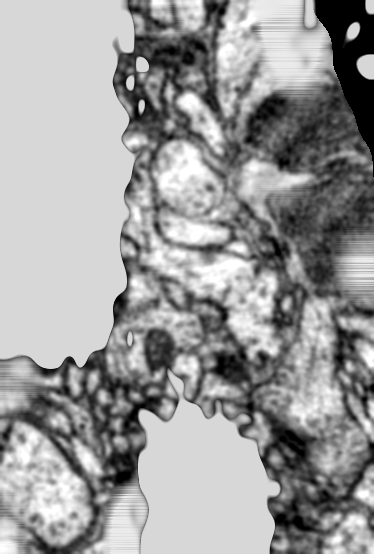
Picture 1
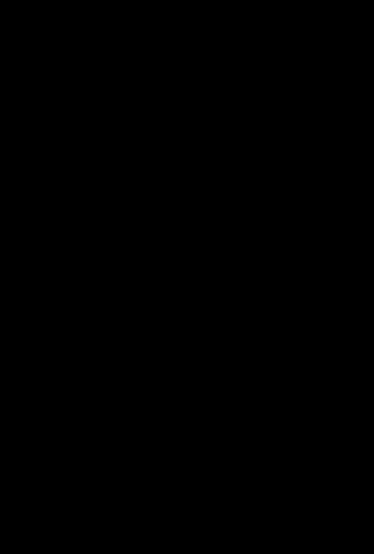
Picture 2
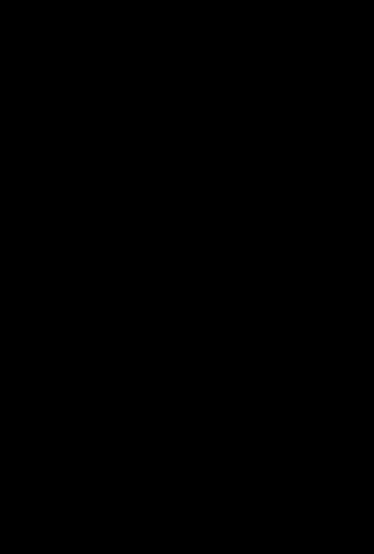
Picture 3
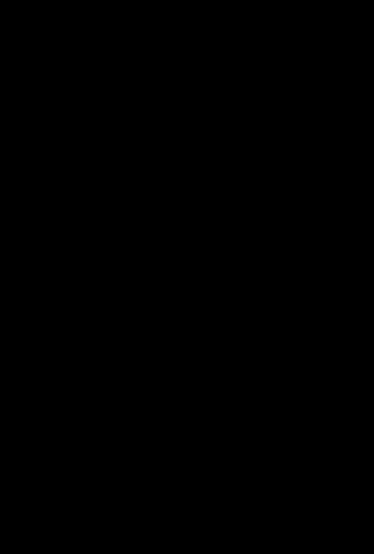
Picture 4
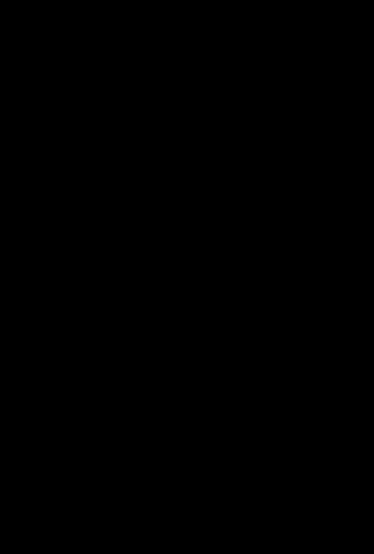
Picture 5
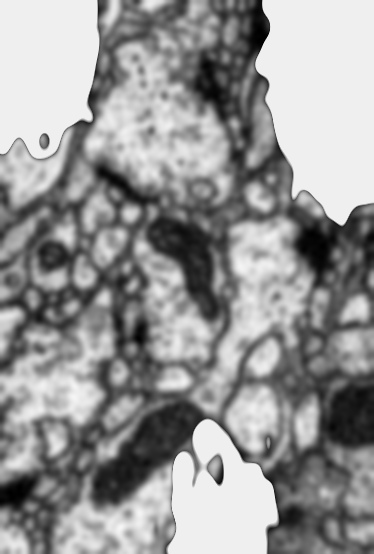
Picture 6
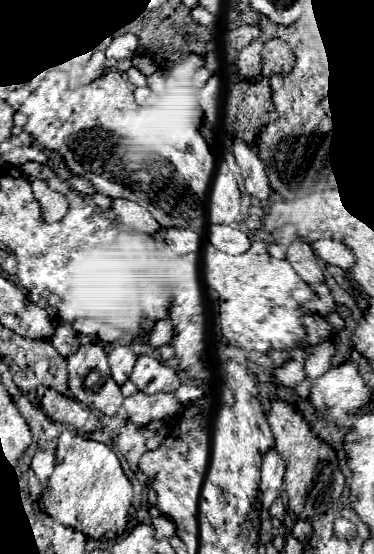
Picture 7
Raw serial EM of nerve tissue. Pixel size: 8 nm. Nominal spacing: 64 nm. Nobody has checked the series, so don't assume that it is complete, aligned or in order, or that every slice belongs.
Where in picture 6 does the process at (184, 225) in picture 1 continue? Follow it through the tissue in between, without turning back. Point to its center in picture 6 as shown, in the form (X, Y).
(263, 360)

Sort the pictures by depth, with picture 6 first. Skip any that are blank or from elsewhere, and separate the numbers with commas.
6, 7, 1

